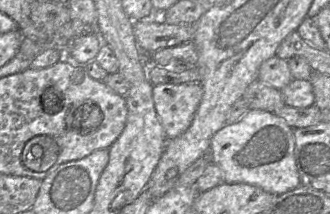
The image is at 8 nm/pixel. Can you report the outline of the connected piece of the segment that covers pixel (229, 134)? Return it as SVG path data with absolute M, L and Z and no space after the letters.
M251 109L239 121L226 124L214 135L208 152L211 154L212 163L222 170L224 183L255 185L276 196L301 185L295 158L294 129L272 112Z

